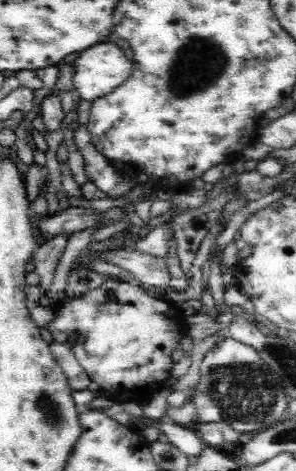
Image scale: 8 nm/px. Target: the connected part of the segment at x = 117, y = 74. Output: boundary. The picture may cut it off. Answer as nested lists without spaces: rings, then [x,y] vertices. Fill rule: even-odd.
[[[113,42],[82,51],[75,60],[73,84],[83,99],[93,102],[103,98],[131,76],[133,61],[123,51]]]

